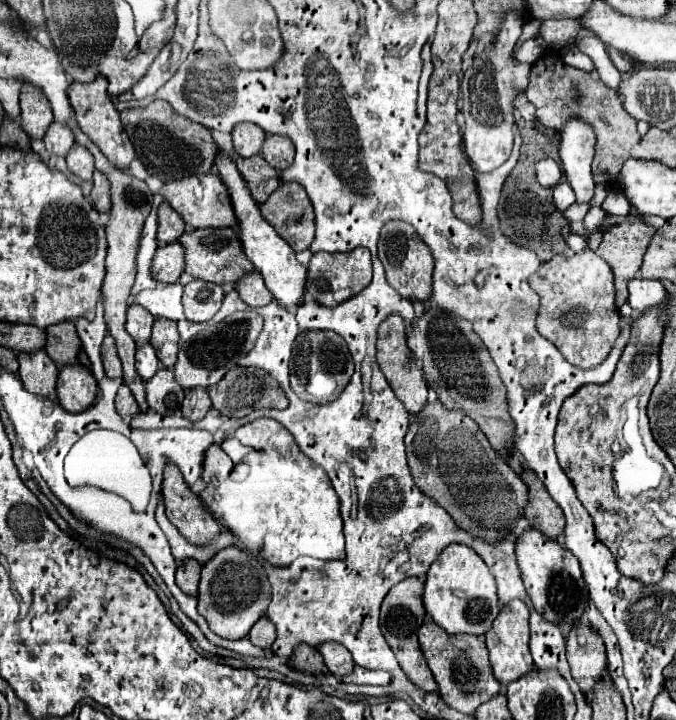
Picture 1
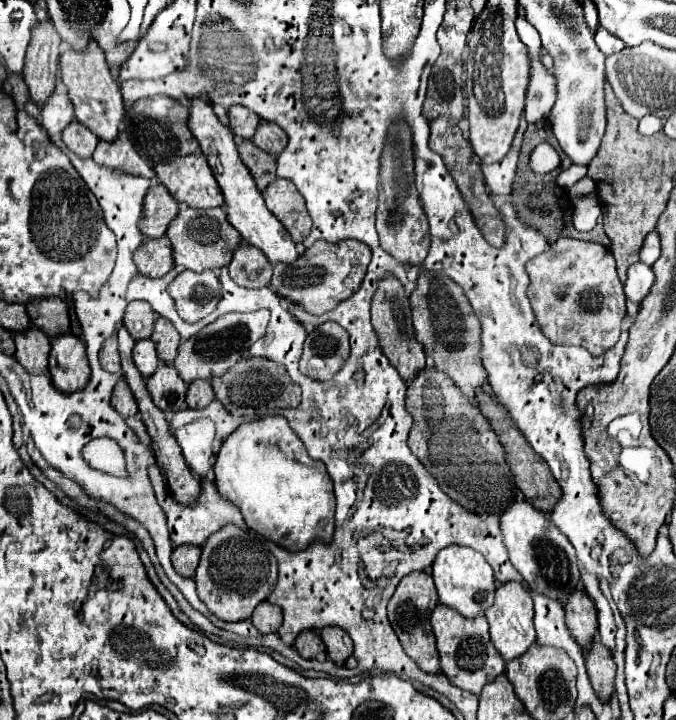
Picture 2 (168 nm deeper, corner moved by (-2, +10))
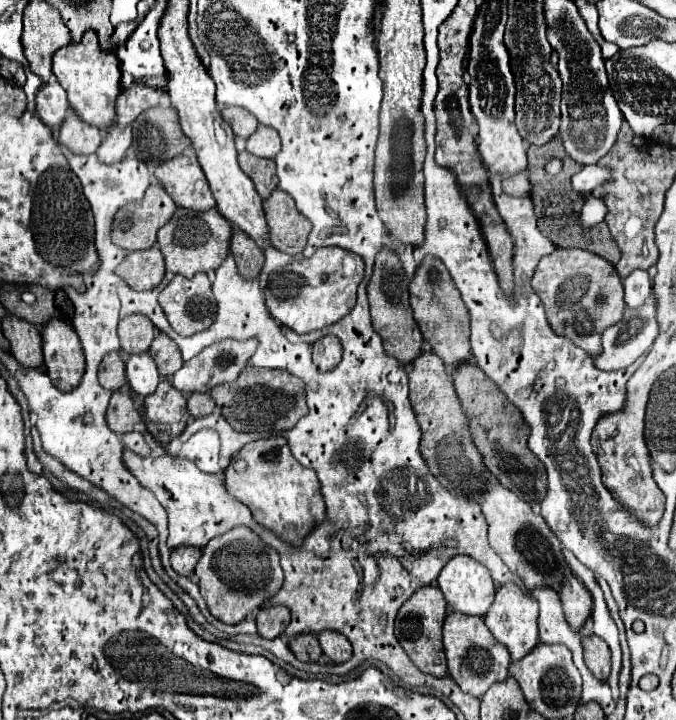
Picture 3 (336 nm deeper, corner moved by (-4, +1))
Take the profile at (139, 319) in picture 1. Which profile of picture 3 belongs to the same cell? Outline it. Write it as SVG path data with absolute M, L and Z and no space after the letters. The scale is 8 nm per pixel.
M142 315L124 317L118 325L120 345L126 353L146 353L154 335L156 335L156 329L152 321Z

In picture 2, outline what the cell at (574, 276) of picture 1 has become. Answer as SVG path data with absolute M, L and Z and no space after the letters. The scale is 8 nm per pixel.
M560 238L546 252L526 264L530 276L528 298L534 316L548 340L564 346L582 346L592 356L610 350L622 332L626 296L616 274L616 262L606 246Z

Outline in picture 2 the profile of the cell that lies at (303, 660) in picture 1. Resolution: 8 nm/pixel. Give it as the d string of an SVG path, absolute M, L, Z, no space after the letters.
M312 630L300 632L296 642L294 642L294 648L298 650L298 654L302 658L308 658L308 660L316 658L316 654L320 654L320 652L326 652L326 646L324 646L322 638L316 632L312 632Z

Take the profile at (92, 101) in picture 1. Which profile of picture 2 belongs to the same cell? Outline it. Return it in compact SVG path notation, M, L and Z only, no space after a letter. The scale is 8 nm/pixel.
M90 40L84 52L66 50L60 62L60 78L68 90L68 96L74 104L74 116L80 124L90 128L100 140L116 140L124 120L124 104L120 96L120 86L112 78L112 72L104 60L104 52L94 40Z

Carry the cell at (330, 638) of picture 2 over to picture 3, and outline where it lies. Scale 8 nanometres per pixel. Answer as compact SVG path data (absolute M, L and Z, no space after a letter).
M324 629L324 631L318 633L318 641L320 641L320 647L322 647L324 655L332 663L342 663L342 661L348 661L352 657L350 641L342 633L338 633L338 631Z

